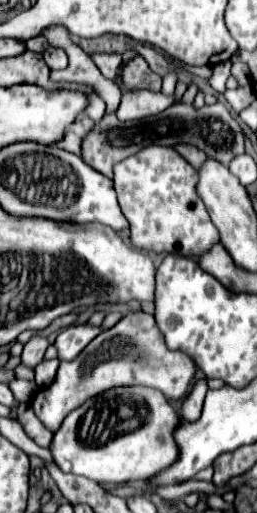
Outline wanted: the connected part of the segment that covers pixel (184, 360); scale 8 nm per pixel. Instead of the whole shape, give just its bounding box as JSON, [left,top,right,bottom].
[37,311,197,431]

